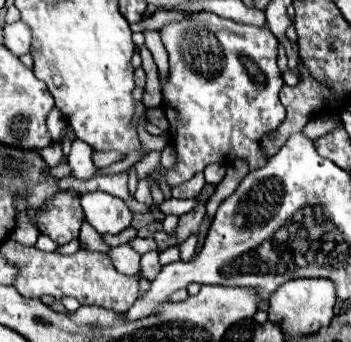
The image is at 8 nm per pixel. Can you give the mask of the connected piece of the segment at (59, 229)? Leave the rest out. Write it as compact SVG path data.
M62 192L42 208L38 214L38 226L42 228L42 234L50 236L58 244L66 244L78 236L82 216L80 200Z

